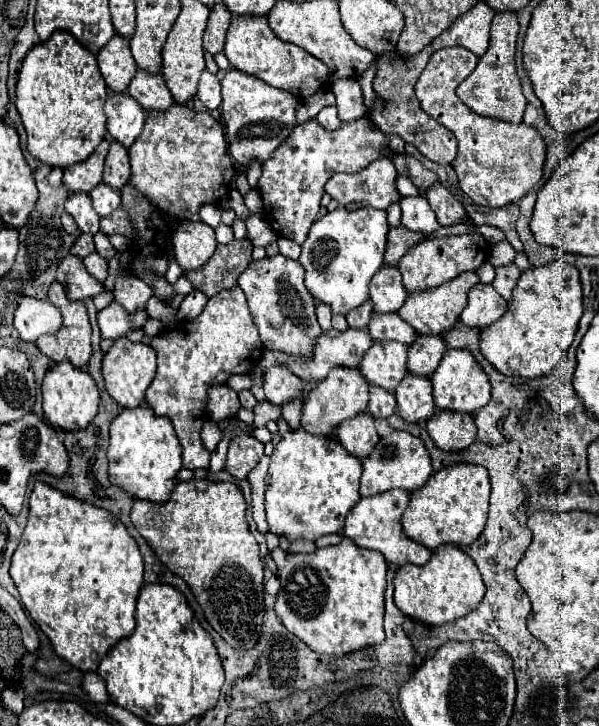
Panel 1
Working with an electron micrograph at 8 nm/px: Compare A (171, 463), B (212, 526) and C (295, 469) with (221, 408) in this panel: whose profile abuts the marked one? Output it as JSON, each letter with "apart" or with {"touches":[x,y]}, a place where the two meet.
{"A":"apart","B":"apart","C":"apart"}

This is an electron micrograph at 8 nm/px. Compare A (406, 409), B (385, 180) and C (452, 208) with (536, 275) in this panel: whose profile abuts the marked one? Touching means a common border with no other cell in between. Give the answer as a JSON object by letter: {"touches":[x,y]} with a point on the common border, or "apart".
{"A":"apart","B":"apart","C":"apart"}

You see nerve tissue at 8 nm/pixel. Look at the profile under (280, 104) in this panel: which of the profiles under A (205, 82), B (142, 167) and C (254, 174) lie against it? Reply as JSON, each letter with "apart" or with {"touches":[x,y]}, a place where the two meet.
{"A":{"touches":[220,94]},"B":{"touches":[228,144]},"C":{"touches":[250,161]}}

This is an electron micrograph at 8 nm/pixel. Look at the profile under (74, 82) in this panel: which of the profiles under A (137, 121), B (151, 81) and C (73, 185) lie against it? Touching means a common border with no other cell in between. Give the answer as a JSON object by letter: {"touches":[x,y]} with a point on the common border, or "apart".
{"A":{"touches":[104,113]},"B":"apart","C":{"touches":[86,157]}}

